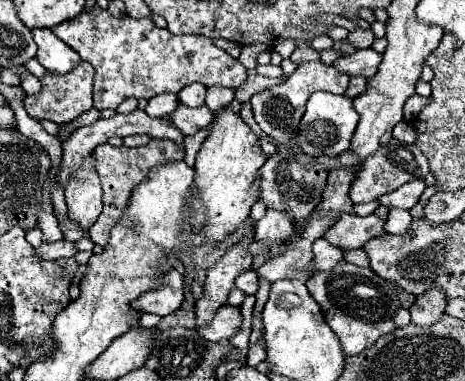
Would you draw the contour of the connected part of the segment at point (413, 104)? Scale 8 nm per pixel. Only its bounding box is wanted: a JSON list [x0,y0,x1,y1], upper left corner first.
[404,95,430,121]

